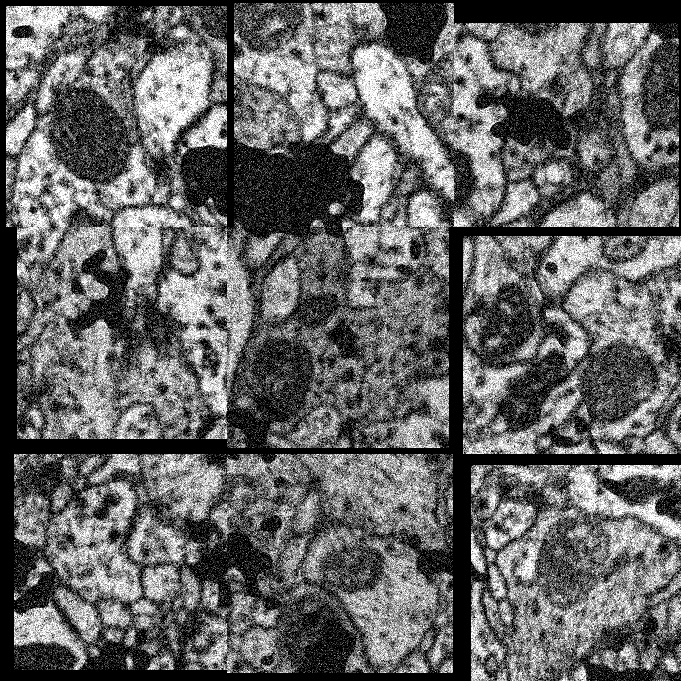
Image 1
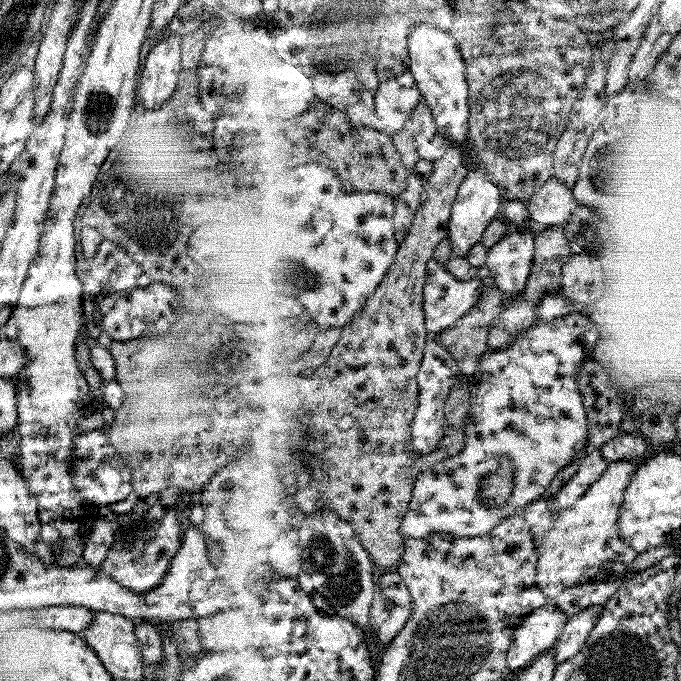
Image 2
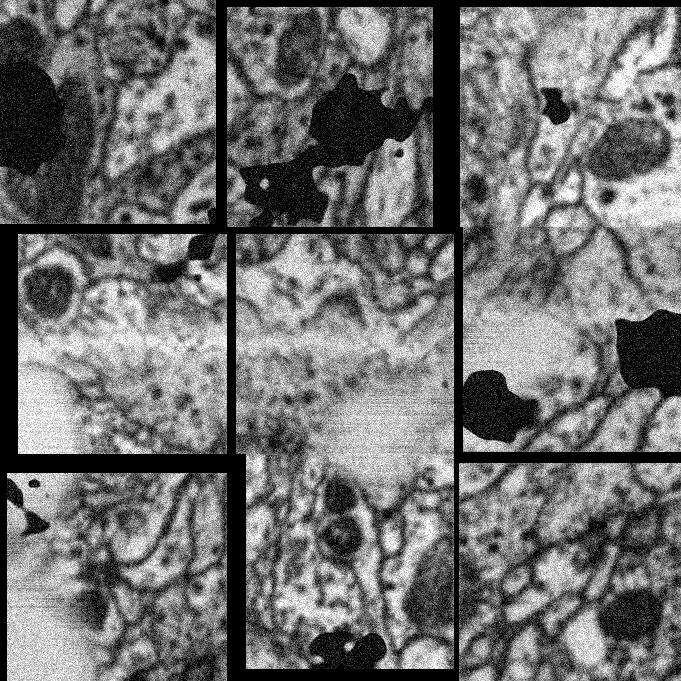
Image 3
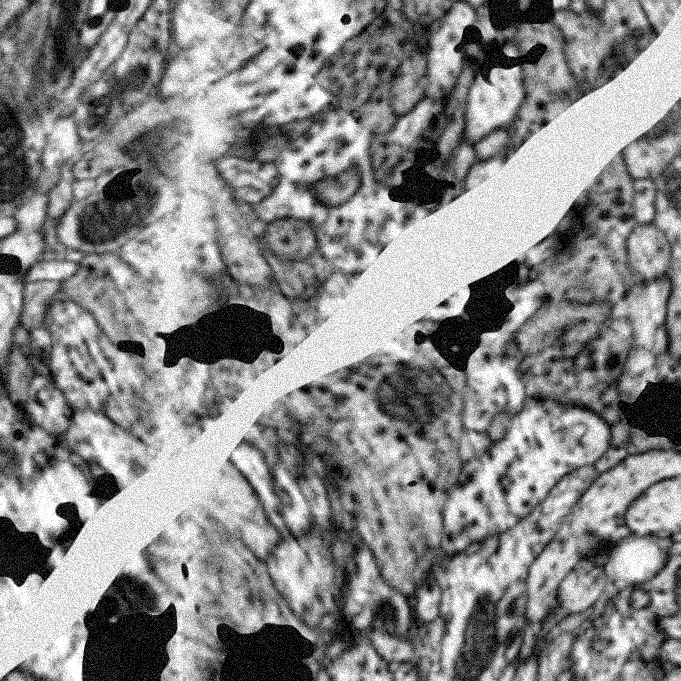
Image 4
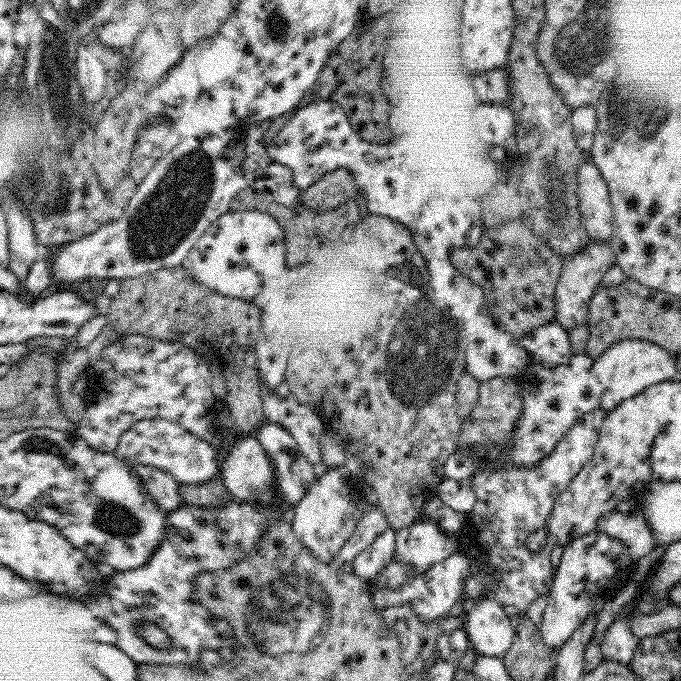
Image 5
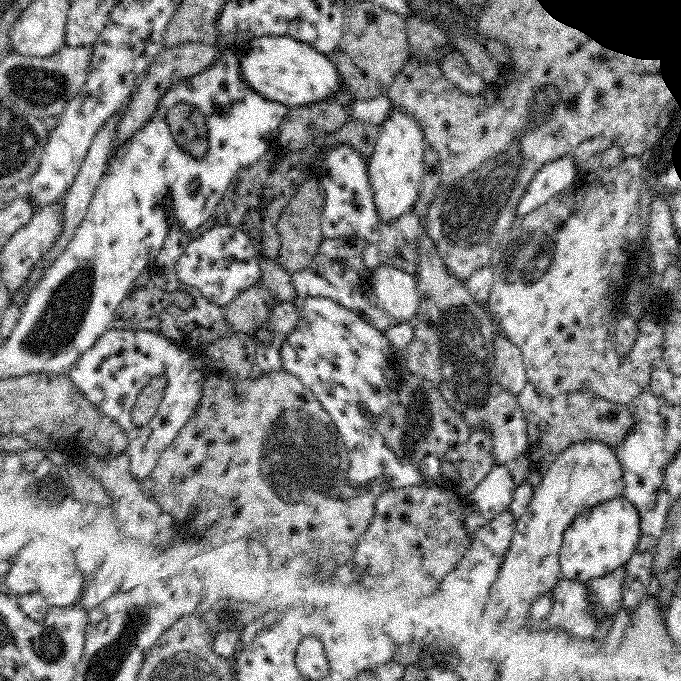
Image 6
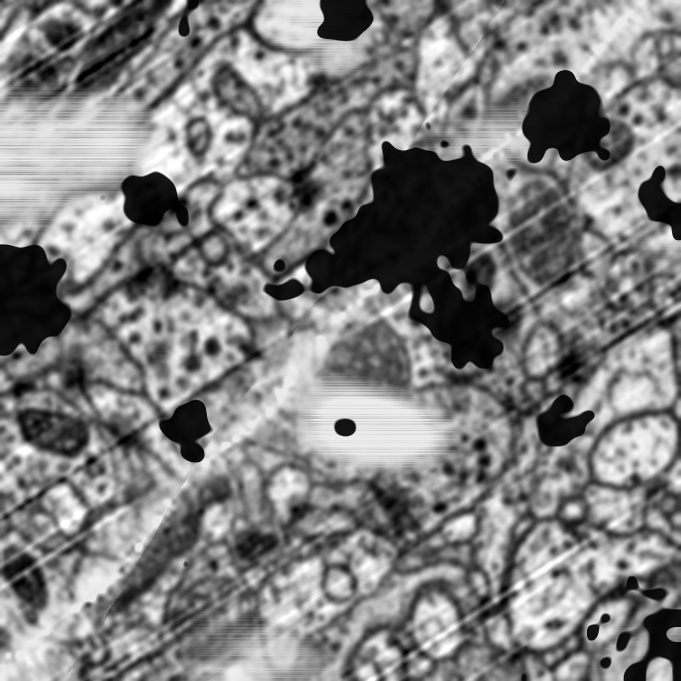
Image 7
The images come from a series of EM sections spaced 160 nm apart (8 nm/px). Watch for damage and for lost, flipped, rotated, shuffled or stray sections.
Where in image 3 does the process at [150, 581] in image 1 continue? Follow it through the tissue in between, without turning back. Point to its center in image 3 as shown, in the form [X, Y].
[255, 530]

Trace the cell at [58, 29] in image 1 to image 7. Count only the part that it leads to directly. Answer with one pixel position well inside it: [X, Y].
[638, 376]

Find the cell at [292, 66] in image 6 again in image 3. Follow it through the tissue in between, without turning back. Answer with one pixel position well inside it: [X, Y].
[369, 32]

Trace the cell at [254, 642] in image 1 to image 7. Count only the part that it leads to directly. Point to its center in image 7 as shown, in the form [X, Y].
[597, 257]

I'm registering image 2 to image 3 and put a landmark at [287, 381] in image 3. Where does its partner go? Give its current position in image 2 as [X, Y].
[301, 390]

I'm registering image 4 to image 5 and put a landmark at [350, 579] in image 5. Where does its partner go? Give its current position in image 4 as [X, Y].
[331, 649]

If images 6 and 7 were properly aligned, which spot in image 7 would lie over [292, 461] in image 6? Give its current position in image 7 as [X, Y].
[357, 379]

